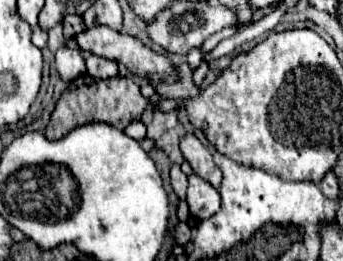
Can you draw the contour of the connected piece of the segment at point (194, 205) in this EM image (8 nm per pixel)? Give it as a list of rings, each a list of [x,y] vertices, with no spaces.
[[[197,174],[189,176],[189,188],[187,188],[187,204],[189,204],[189,212],[195,218],[211,218],[217,210],[219,210],[219,192],[205,182],[203,178],[199,178]]]

